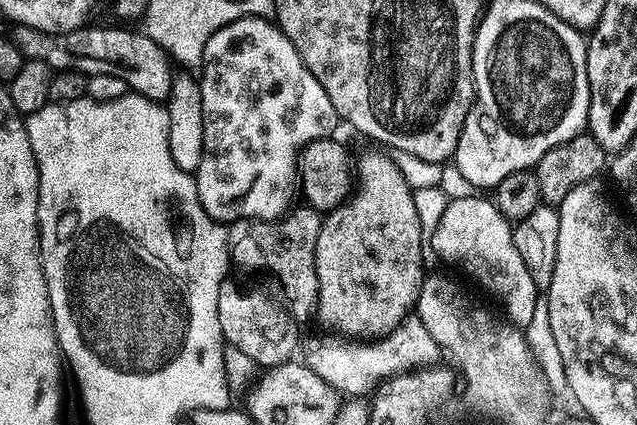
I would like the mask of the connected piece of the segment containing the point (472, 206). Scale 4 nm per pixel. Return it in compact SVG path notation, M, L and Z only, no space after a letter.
M479 196L454 199L447 203L430 243L436 258L468 270L468 274L480 286L485 286L504 305L503 313L513 325L525 328L533 319L538 291L530 271L514 248L514 226L496 207L495 201L486 202Z

